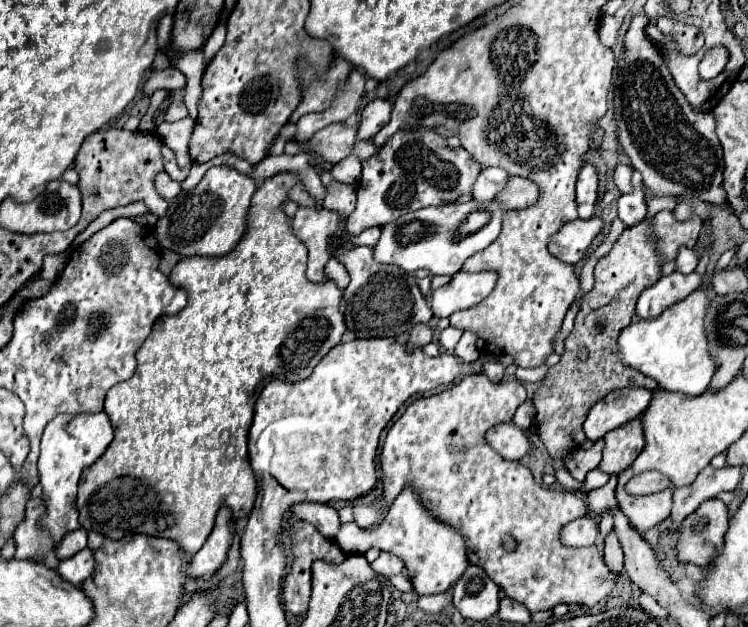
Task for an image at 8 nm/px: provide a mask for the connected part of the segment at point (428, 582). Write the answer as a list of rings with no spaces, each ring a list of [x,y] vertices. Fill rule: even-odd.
[[[412,488],[402,490],[402,494],[396,498],[396,502],[390,506],[388,514],[380,522],[380,526],[372,530],[362,530],[356,522],[342,524],[340,532],[336,534],[336,542],[346,554],[364,554],[370,548],[396,552],[396,556],[406,562],[408,576],[418,594],[446,592],[468,568],[464,538],[456,530],[448,528],[448,524],[442,524],[432,518],[416,500]]]

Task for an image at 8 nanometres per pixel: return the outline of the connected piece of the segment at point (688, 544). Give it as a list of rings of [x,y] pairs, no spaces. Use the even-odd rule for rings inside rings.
[[[720,500],[704,502],[680,526],[678,558],[680,562],[694,562],[706,566],[714,558],[728,530],[728,506]]]

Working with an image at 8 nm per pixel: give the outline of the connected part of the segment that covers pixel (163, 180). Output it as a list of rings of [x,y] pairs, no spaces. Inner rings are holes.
[[[162,171],[155,179],[156,192],[160,192],[160,196],[164,196],[164,200],[172,200],[174,196],[180,194],[180,184],[170,179],[170,176]]]

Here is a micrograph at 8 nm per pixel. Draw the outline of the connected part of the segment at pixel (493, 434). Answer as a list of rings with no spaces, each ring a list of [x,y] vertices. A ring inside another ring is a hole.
[[[514,422],[510,424],[498,424],[492,426],[486,432],[486,442],[504,458],[508,460],[520,460],[528,454],[530,450],[530,440],[528,436],[522,432],[522,428],[514,426]]]

